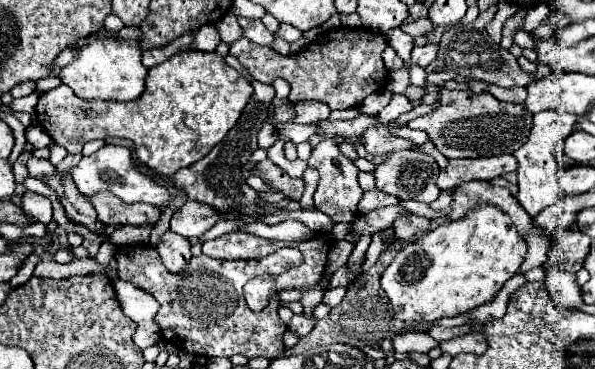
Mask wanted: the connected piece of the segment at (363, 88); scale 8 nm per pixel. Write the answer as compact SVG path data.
M339 27L339 29L323 33L321 37L325 37L325 39L313 41L301 53L295 53L295 55L281 55L281 53L277 53L275 49L271 49L269 46L257 45L257 43L251 43L247 37L241 37L241 39L237 39L231 45L231 55L243 67L247 67L249 73L253 75L253 79L257 79L257 81L272 84L276 78L283 77L291 85L291 99L293 101L311 99L311 101L325 103L331 109L351 109L351 107L357 107L357 105L363 103L363 99L367 95L371 95L371 93L375 93L375 91L379 91L379 89L383 89L387 85L389 71L387 71L387 67L383 63L383 57L381 57L383 49L387 47L387 39L381 33L365 31L365 27L357 27L357 29Z

